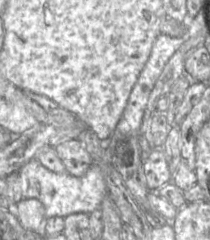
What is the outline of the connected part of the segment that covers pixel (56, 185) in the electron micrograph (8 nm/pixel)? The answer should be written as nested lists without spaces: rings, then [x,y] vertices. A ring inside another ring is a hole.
[[[33,158],[19,171],[21,179],[22,198],[38,199],[45,208],[45,217],[66,217],[75,213],[90,214],[100,208],[103,199],[108,195],[108,189],[102,171],[97,164],[93,164],[85,175],[75,177],[67,172],[55,173],[44,167]]]

